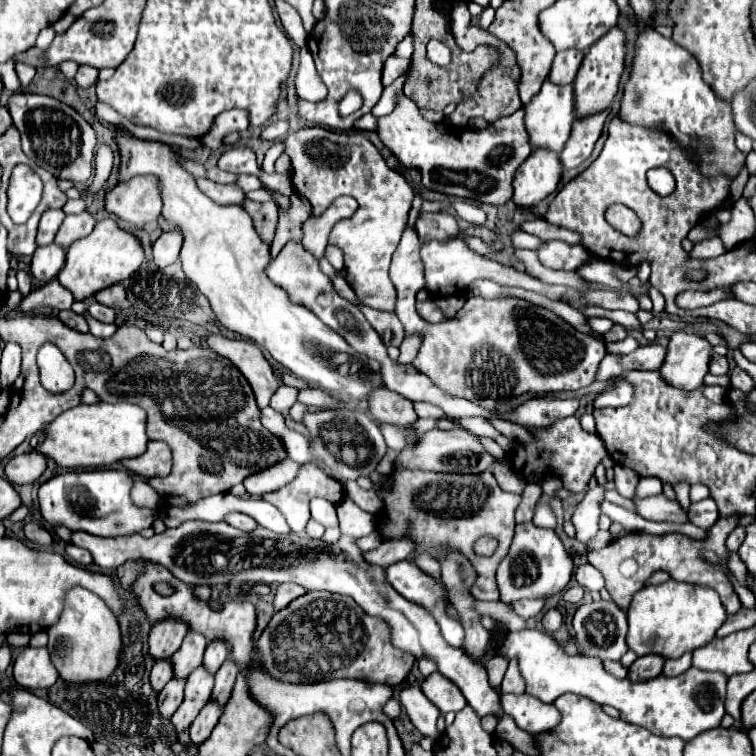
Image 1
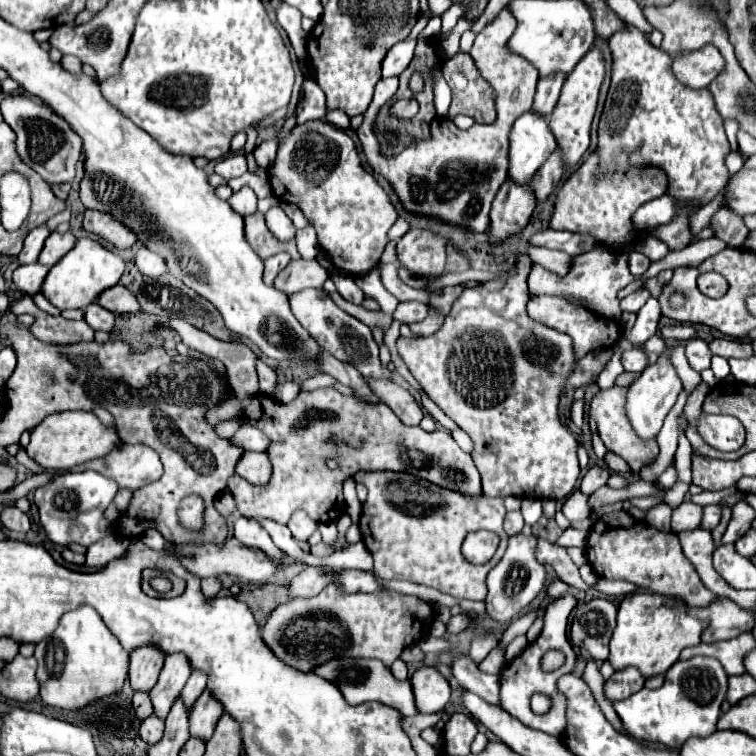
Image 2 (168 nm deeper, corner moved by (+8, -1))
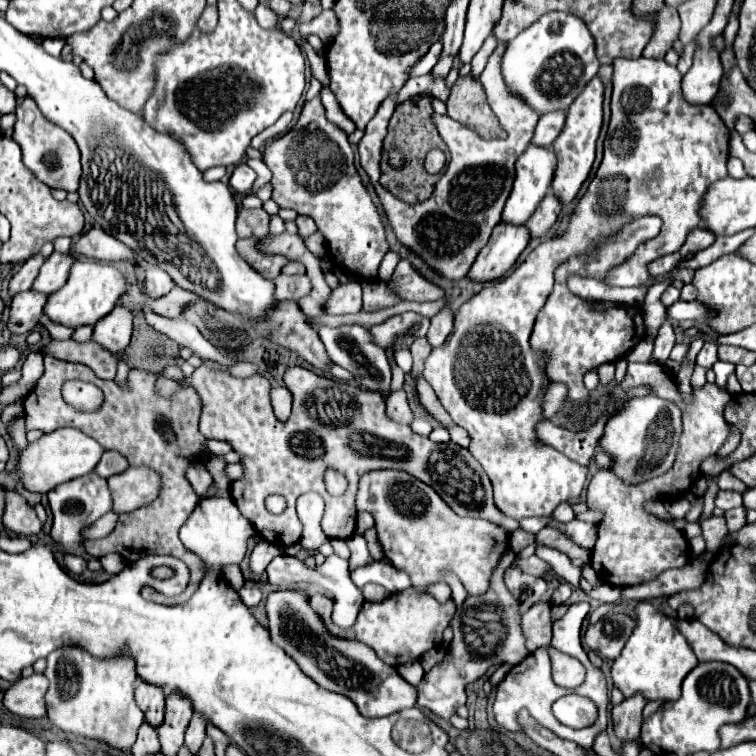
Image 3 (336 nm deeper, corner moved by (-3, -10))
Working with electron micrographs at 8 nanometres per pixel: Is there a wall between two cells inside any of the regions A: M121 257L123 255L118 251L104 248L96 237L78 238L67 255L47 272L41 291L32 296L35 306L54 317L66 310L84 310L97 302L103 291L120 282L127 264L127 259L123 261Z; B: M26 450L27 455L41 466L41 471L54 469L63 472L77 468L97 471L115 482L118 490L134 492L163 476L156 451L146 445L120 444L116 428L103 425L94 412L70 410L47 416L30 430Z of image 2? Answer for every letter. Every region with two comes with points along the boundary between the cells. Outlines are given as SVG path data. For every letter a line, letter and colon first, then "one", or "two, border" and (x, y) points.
A: two, border (39, 292), (50, 302), (60, 312)
B: two, border (119, 444), (117, 443), (103, 456), (86, 460), (79, 467)

